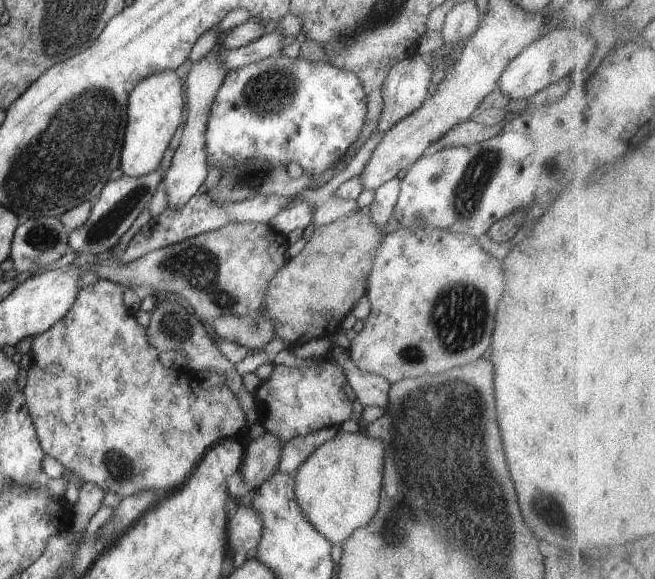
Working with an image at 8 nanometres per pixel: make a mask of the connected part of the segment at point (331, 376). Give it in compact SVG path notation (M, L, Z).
M324 358L299 368L274 364L270 378L262 381L253 394L257 421L282 443L322 428L340 428L353 413L353 402L344 390L346 379L344 370L334 359Z

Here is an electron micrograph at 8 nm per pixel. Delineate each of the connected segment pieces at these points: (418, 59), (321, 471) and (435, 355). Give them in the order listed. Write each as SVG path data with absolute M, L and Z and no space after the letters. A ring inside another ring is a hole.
M414 54L411 57L398 61L388 72L382 84L383 109L378 123L381 133L388 132L399 120L416 112L428 100L428 88L432 80L433 67L427 56Z
M338 432L314 454L310 454L293 476L294 492L302 514L333 545L343 544L357 528L368 524L378 512L384 442L362 433Z
M424 224L406 228L400 226L396 232L386 233L386 236L381 238L381 243L375 250L374 262L367 282L365 295L370 301L371 311L368 318L363 319L362 330L351 340L347 350L351 361L363 371L380 374L389 383L394 384L398 380L424 376L426 372L444 372L452 366L470 364L474 360L478 360L486 352L486 348L490 346L490 336L492 336L492 330L494 330L494 316L496 316L496 310L498 310L498 300L504 294L504 270L502 270L502 264L494 256L490 256L486 250L480 248L477 238L448 229L427 227Z

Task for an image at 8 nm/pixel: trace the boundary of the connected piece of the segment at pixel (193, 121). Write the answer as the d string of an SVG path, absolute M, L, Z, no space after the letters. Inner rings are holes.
M219 44L212 48L202 60L194 62L188 78L186 78L186 108L188 108L186 113L188 117L184 122L181 142L175 150L170 167L164 174L160 186L163 190L166 190L168 206L172 210L180 210L182 206L186 206L188 200L198 193L200 186L204 184L204 180L208 176L208 160L206 160L206 145L204 144L208 111L227 73L226 68L220 64L220 56L218 56L220 50L222 50L222 47Z

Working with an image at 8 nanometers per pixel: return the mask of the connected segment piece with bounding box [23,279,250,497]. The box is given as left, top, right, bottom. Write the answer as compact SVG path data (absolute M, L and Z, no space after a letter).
M102 279L81 289L72 308L62 320L56 322L46 332L32 337L32 344L30 344L32 358L26 366L27 382L23 388L26 408L32 416L34 428L36 428L36 434L38 434L38 440L45 456L52 456L54 460L58 460L70 475L78 475L82 482L98 484L102 490L106 490L106 493L113 492L122 497L138 494L148 488L154 492L162 492L162 490L170 492L174 488L178 490L178 486L190 478L192 470L196 468L199 460L202 460L206 450L222 440L236 438L244 426L250 425L250 422L246 420L246 414L242 410L238 396L234 396L234 392L228 385L206 390L195 372L182 368L179 370L166 368L160 363L159 351L150 346L150 342L148 342L147 327L140 325L135 319L134 312L124 305L125 290L122 285Z

